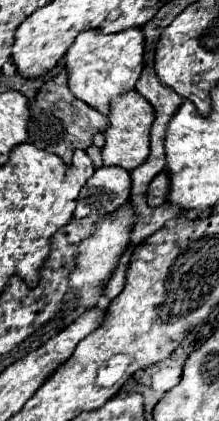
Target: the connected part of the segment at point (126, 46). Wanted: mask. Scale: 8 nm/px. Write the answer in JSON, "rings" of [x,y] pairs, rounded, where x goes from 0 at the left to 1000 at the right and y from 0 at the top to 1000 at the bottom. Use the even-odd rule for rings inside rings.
{"rings":[[[598,67],[525,81],[470,81],[461,71],[370,76],[324,105],[315,124],[297,128],[324,219],[361,238],[489,271],[498,247],[525,228],[616,209],[635,176],[653,166],[653,105],[662,105],[653,67]]]}

